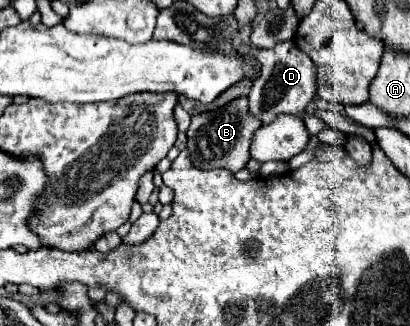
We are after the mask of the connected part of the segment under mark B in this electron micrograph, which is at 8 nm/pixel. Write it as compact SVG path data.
M238 98L220 110L192 116L192 124L186 132L192 164L196 164L198 168L204 168L204 170L226 168L232 174L236 174L250 160L248 148L250 148L252 136L258 128L260 128L260 120L256 120L248 112L248 98Z

